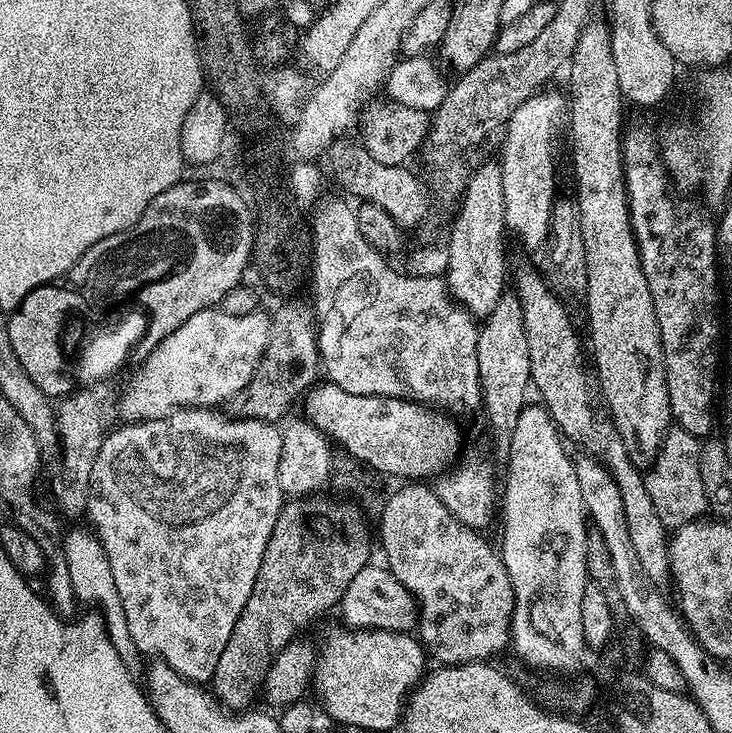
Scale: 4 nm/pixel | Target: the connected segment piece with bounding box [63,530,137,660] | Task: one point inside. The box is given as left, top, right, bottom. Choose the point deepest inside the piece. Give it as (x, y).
(90, 572)

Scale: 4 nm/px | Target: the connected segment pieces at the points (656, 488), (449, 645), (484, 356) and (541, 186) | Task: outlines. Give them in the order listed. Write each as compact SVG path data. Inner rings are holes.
M673 426L664 435L656 458L647 469L644 485L650 494L650 502L654 502L658 518L662 518L664 527L669 530L701 519L709 511L706 489L702 487L702 474L698 470L701 443L701 437Z
M404 482L400 489L397 490L393 496L389 495L384 502L384 513L378 517L378 524L380 524L380 532L378 528L378 540L384 543L384 552L388 555L386 567L396 576L398 582L402 586L411 591L416 588L416 580L420 580L420 584L428 584L428 594L422 592L413 592L412 595L417 600L419 605L419 623L418 623L418 636L421 643L424 645L427 653L440 660L441 665L447 666L450 664L469 664L481 663L492 658L499 648L506 648L507 644L511 641L511 629L513 618L513 584L509 580L509 574L506 572L505 564L502 563L497 549L492 545L487 544L483 540L481 533L474 528L466 528L458 518L454 518L454 514L450 514L450 510L446 510L446 506L436 497L435 491L431 487L427 488L427 483L424 482ZM467 552L474 552L474 556L468 559Z
M505 292L500 296L498 305L485 317L481 325L478 338L478 370L480 390L482 395L482 406L486 410L486 420L489 427L496 424L518 424L518 417L524 407L527 407L528 398L526 390L529 391L531 376L529 374L529 347L526 341L525 323L522 319L521 302L515 293Z
M544 88L526 99L507 120L502 144L502 158L500 158L500 177L502 178L504 221L505 227L519 238L528 248L540 247L549 239L551 228L549 220L552 217L556 193L556 156L558 146L562 144L562 137L567 129L567 119L570 102L563 91Z

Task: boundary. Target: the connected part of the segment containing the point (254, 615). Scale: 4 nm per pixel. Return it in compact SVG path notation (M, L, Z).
M292 498L285 503L278 514L278 522L274 522L274 530L270 534L270 542L266 542L266 554L262 554L262 566L258 570L258 578L254 582L254 590L250 594L250 598L246 602L246 606L242 610L242 614L238 618L238 622L234 626L234 634L230 634L230 642L226 642L226 650L222 650L221 656L218 658L218 666L214 666L214 674L210 681L211 691L217 700L229 710L248 710L253 707L252 704L257 699L261 699L264 690L264 679L270 670L270 666L274 662L276 655L288 645L291 640L297 639L299 628L304 628L311 622L315 616L320 616L323 612L328 612L331 608L335 609L340 604L343 596L346 594L347 587L353 581L354 576L358 574L363 567L370 564L372 556L372 540L374 544L374 532L368 529L369 521L362 515L359 507L353 506L348 502L336 500L316 500L320 498Z

